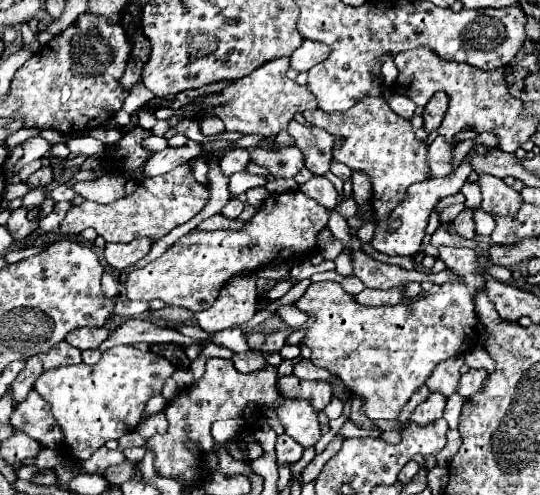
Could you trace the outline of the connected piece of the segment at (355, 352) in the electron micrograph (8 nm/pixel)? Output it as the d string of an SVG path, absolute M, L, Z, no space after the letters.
M440 246L438 251L446 268L460 275L464 283L444 283L438 293L412 305L360 305L336 281L312 283L294 303L312 321L306 323L302 339L312 349L312 363L338 375L350 393L362 395L370 419L398 419L402 407L426 383L434 367L460 351L468 351L474 343L468 333L474 333L478 325L472 293L484 285L480 257L470 247Z

